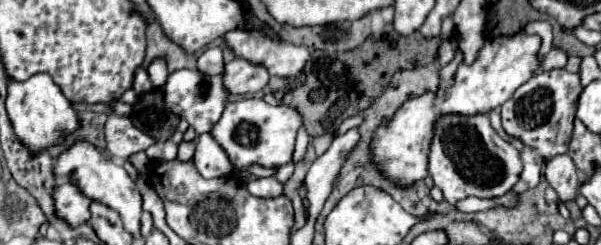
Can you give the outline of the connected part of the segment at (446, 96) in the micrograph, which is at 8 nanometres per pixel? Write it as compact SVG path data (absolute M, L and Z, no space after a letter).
M516 32L484 42L480 56L472 64L460 64L454 76L454 86L438 92L410 96L390 118L384 118L372 134L370 150L376 170L396 188L410 188L428 176L428 152L434 136L434 124L444 114L474 116L488 114L512 98L518 86L528 82L540 70L540 36Z

